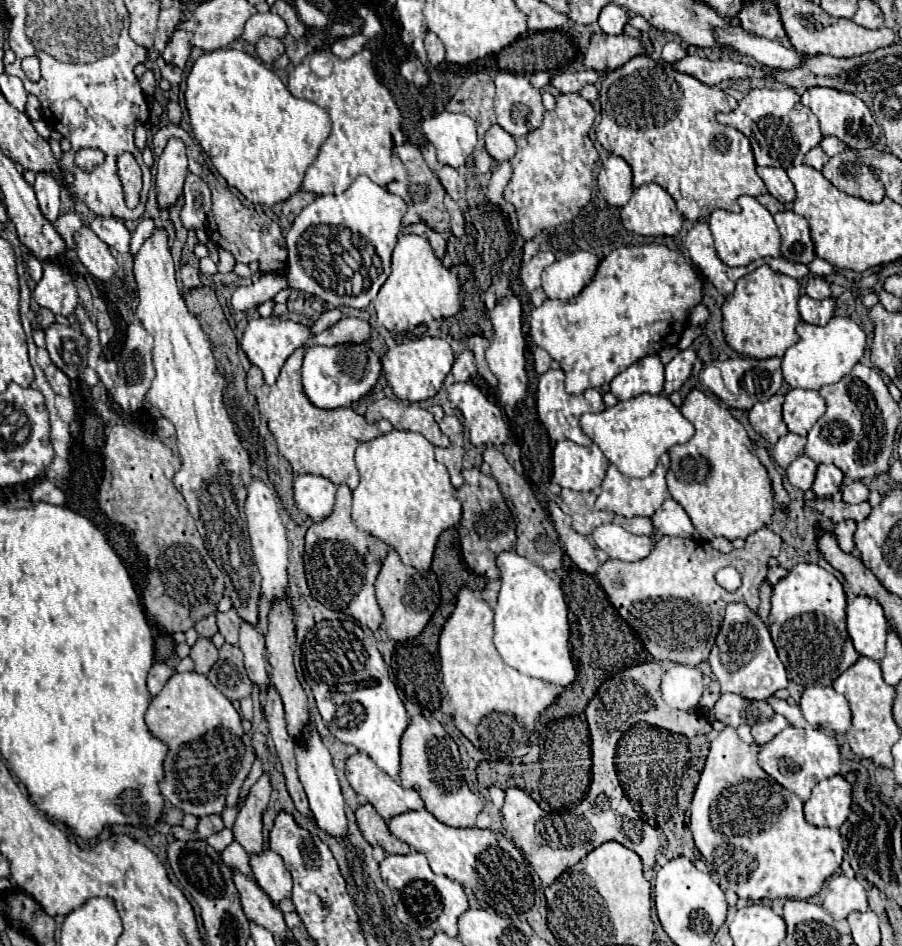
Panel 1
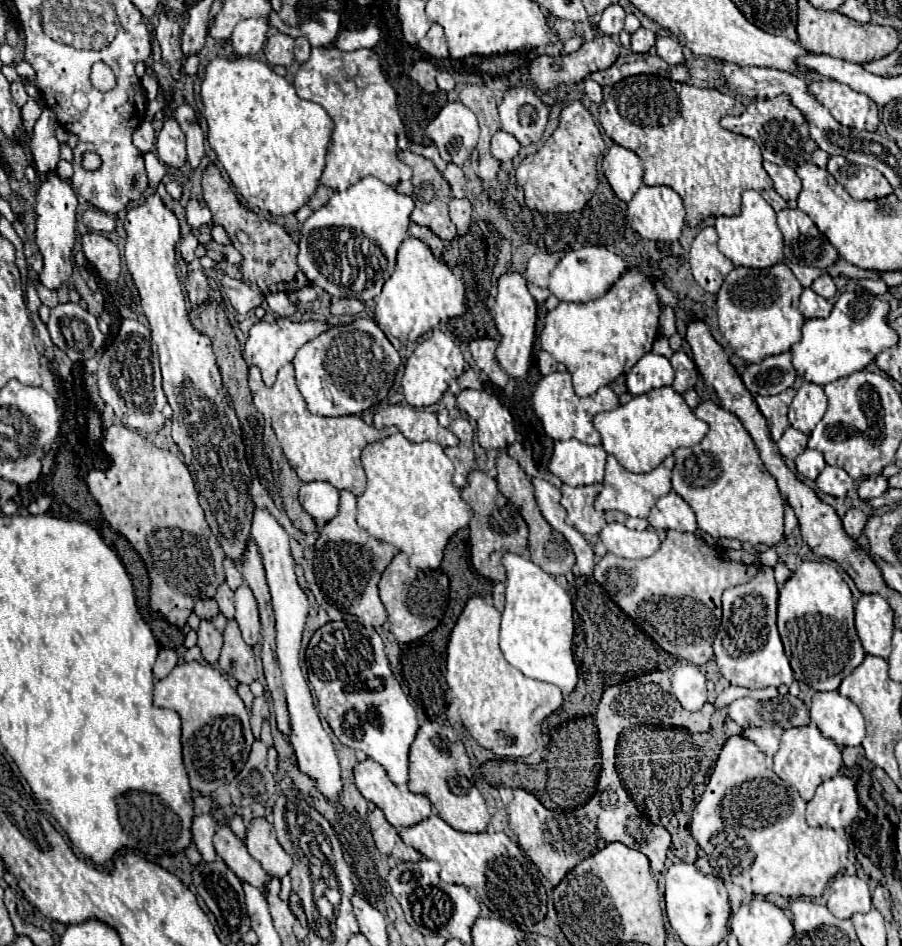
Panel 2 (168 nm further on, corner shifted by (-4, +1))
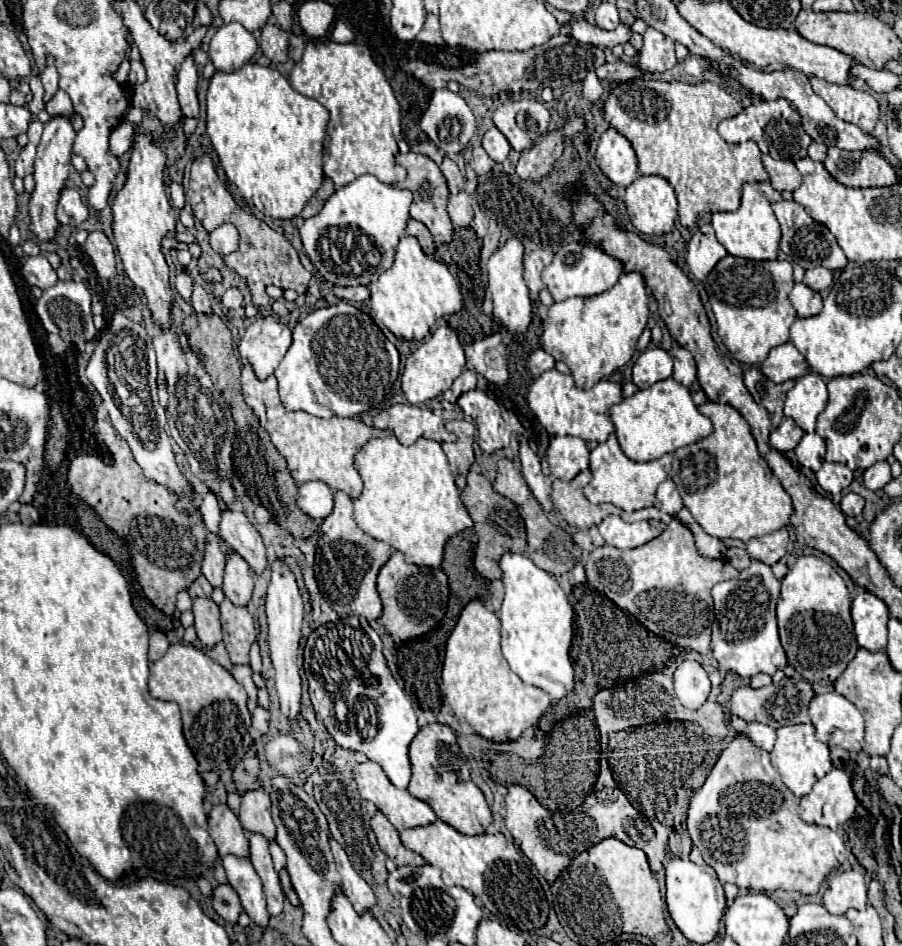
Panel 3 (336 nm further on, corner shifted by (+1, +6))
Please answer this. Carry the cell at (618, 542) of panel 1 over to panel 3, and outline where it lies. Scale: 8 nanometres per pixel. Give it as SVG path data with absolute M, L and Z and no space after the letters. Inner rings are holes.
M606 516L598 524L598 530L600 530L602 538L606 540L606 544L622 548L622 550L638 548L638 546L642 546L658 536L658 530L654 526L650 526L648 522L628 524L618 516Z

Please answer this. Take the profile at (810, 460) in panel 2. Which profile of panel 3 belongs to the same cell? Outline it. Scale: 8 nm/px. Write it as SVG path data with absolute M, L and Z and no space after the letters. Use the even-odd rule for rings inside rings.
M804 434L804 438L800 440L800 444L796 446L796 458L804 468L810 470L818 470L824 462L824 454L826 454L826 446L824 440L818 434Z

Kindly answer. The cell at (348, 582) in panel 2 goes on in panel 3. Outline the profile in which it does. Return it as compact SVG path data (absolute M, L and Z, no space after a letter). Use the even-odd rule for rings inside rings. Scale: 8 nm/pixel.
M346 492L334 494L334 510L322 522L320 530L322 534L318 538L314 572L322 596L340 616L354 612L358 616L364 616L368 622L376 620L382 614L382 602L376 592L376 576L390 558L392 546L364 534L356 526L352 518L352 498Z

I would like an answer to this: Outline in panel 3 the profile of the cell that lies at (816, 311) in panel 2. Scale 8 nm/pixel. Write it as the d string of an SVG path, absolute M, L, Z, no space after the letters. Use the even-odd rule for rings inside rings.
M796 284L794 290L790 292L790 302L796 308L800 318L814 316L822 310L822 298L818 292L810 290L806 284Z

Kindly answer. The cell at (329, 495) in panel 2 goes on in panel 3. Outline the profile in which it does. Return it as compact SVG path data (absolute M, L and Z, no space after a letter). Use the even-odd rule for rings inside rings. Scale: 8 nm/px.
M306 482L298 488L298 508L316 522L322 522L332 512L334 490L324 482Z

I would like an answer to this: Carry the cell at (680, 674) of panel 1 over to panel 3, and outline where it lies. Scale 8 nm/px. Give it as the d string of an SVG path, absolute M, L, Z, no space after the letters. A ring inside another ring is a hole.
M684 660L674 672L674 694L686 708L700 708L710 694L706 670L696 660Z

